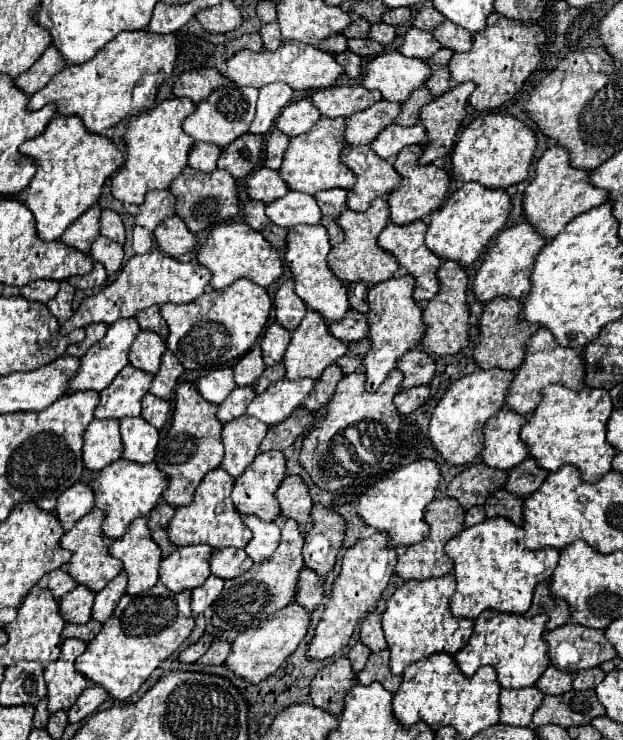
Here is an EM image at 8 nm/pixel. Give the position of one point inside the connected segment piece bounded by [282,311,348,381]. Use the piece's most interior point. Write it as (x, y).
(312, 348)

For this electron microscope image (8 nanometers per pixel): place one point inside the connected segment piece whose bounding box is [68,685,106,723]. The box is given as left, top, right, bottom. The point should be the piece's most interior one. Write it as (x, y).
(93, 696)

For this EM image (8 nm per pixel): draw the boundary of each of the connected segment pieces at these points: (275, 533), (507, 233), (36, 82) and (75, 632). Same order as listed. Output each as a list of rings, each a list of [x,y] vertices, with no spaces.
[[[244,515],[244,525],[252,531],[252,539],[244,549],[246,555],[254,563],[266,561],[280,541],[280,527],[276,523],[264,523],[254,515]]]
[[[518,223],[514,227],[508,227],[504,229],[492,249],[486,251],[486,257],[484,257],[484,263],[478,267],[476,271],[476,277],[474,277],[474,283],[472,283],[472,291],[476,295],[476,299],[480,303],[490,303],[492,299],[496,297],[504,297],[504,299],[524,299],[520,295],[528,295],[528,289],[530,289],[530,269],[532,269],[532,263],[540,251],[540,247],[544,247],[546,239],[542,235],[538,235],[532,225],[528,223]]]
[[[50,45],[42,57],[16,79],[16,87],[22,89],[22,93],[26,95],[34,95],[40,87],[44,87],[58,71],[62,71],[66,67],[64,59],[60,57],[60,51],[54,49],[54,45]]]
[[[88,621],[88,623],[84,623],[84,625],[66,625],[64,629],[62,629],[62,639],[80,639],[80,641],[84,641],[84,643],[90,643],[98,633],[100,633],[100,629],[102,629],[102,623],[98,623],[98,621]]]

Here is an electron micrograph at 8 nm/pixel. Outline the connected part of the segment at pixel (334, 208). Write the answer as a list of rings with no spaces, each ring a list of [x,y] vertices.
[[[328,189],[328,191],[320,191],[314,195],[322,211],[322,225],[326,227],[332,245],[338,245],[340,241],[344,241],[344,233],[336,225],[336,219],[346,207],[346,195],[348,195],[346,189]]]

